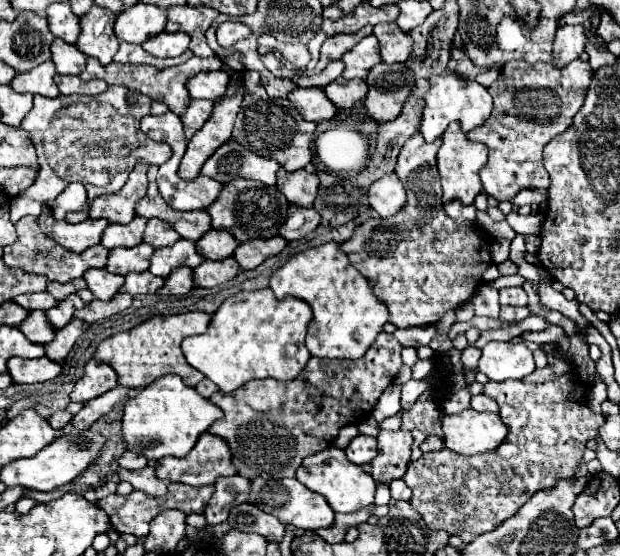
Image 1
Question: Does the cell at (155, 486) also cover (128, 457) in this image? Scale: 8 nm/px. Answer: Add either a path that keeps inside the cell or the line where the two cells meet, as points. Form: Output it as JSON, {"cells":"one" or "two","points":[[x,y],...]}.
{"cells":"two","points":[[120,468],[137,470],[144,469],[146,466],[149,465]]}

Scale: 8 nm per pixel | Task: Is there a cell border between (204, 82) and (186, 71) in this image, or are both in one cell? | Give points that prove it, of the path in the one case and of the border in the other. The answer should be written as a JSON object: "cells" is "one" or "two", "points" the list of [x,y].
{"cells":"two","points":[[191,99],[191,96],[186,92],[186,84],[191,77],[198,75],[200,72],[224,69]]}

